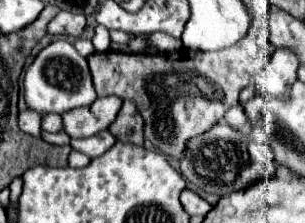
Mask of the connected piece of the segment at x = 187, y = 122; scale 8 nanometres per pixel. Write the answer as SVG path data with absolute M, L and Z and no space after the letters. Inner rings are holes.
M253 19L247 35L237 41L233 47L225 47L221 51L189 51L189 49L179 49L173 53L165 55L143 55L143 53L93 53L87 57L91 77L93 77L93 87L99 97L107 95L117 95L121 99L129 99L137 105L143 121L145 121L145 139L153 143L153 147L173 159L181 159L185 153L187 141L191 137L197 137L209 127L217 125L219 121L225 119L225 113L233 107L239 105L239 93L245 85L253 81L253 77L269 63L275 47L269 41L269 27L261 19Z

